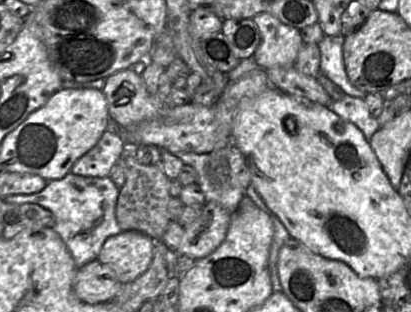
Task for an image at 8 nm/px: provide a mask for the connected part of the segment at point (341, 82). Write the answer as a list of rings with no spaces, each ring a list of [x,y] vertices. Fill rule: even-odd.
[[[342,34],[336,36],[325,35],[321,42],[318,43],[321,55],[320,70],[341,87],[347,95],[364,99],[368,93],[354,86],[346,73],[343,60],[345,37]]]

